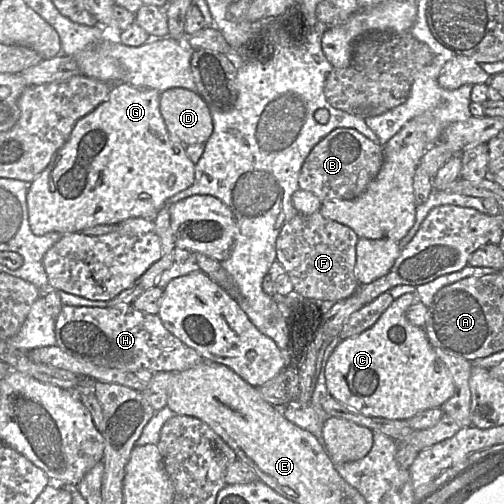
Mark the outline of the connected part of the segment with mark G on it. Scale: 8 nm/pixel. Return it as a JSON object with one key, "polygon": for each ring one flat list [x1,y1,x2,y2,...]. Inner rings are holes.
{"polygon":[[117,83,105,102,77,122,68,141,29,186,27,206,34,235,81,233,85,229,116,225,130,218,154,221,169,198,194,183,195,164,186,153,187,146,170,135,161,114,160,95,156,89]]}

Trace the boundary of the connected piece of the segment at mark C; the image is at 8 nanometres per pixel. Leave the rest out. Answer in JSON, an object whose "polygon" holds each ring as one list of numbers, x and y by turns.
{"polygon":[[415,293,402,295,393,301,372,327,358,336,340,341,325,368,329,395,365,416,391,420,408,420,424,410,440,408,454,395,452,376,436,354,427,333,407,319,408,308,417,300]]}

